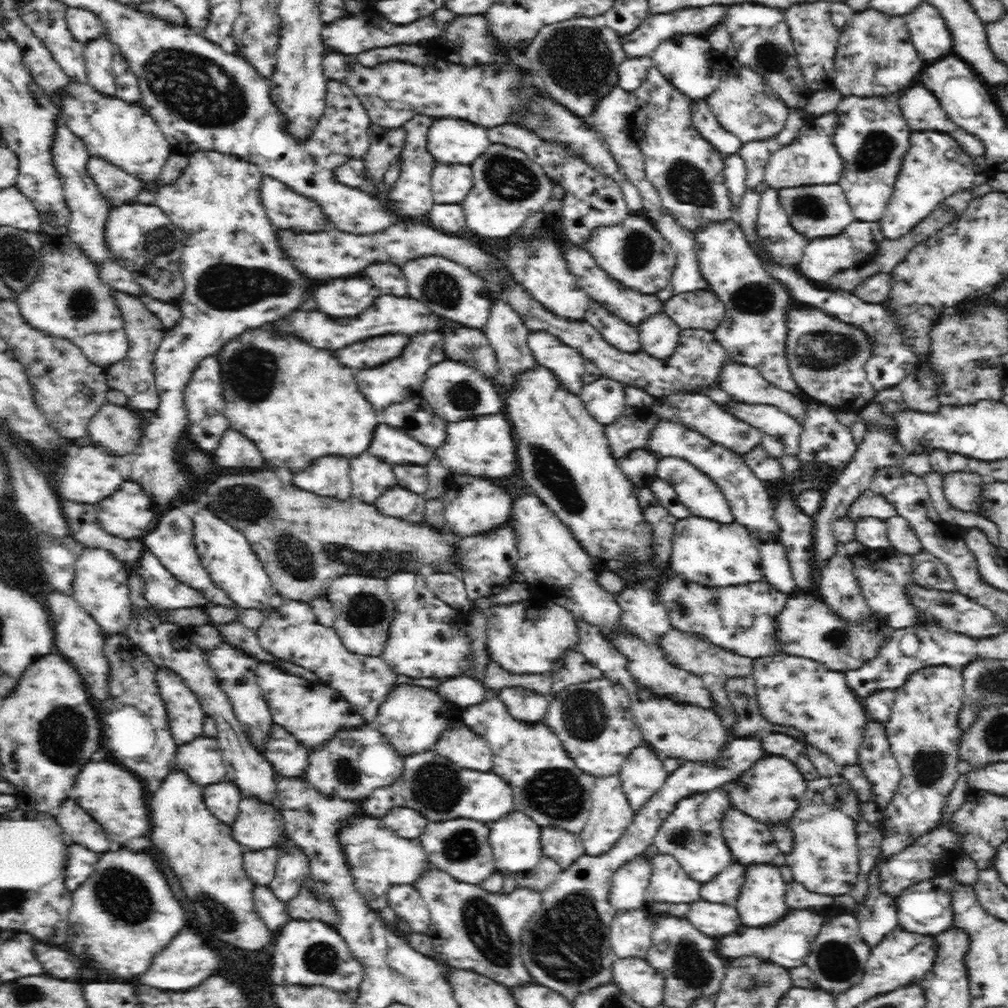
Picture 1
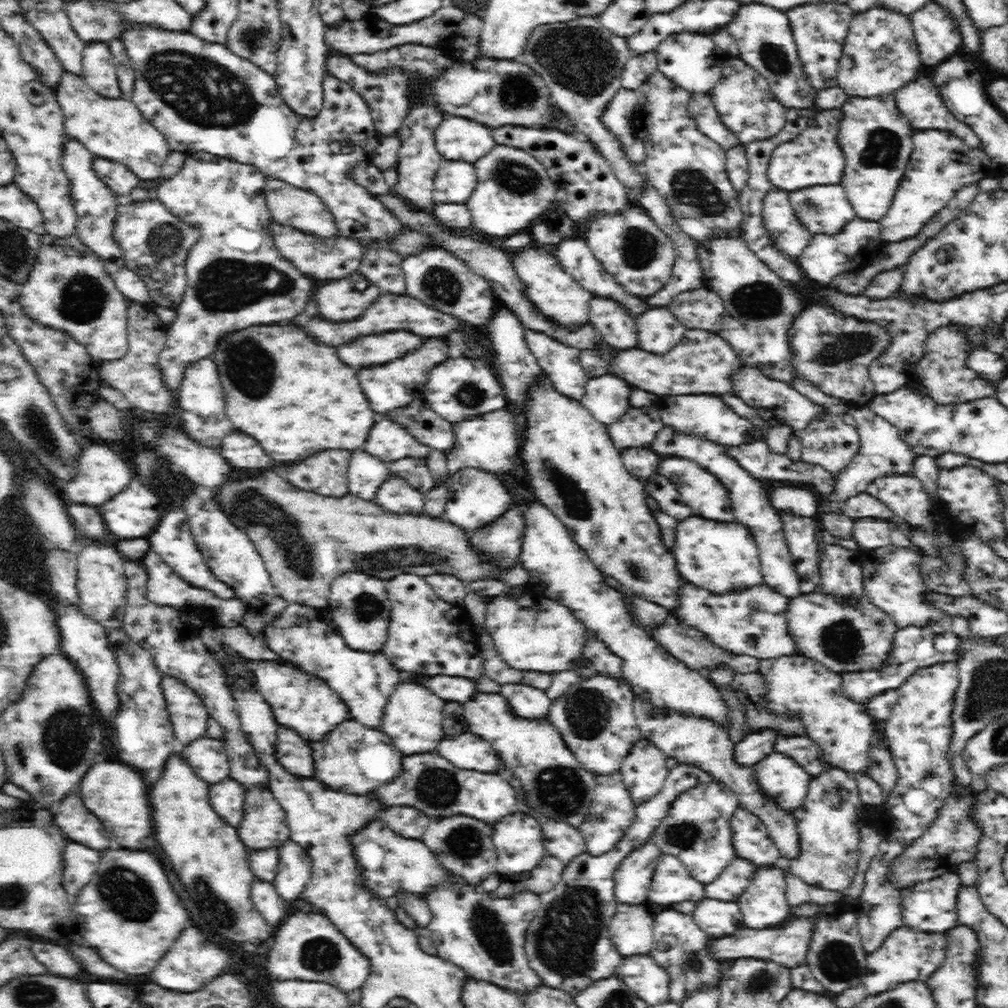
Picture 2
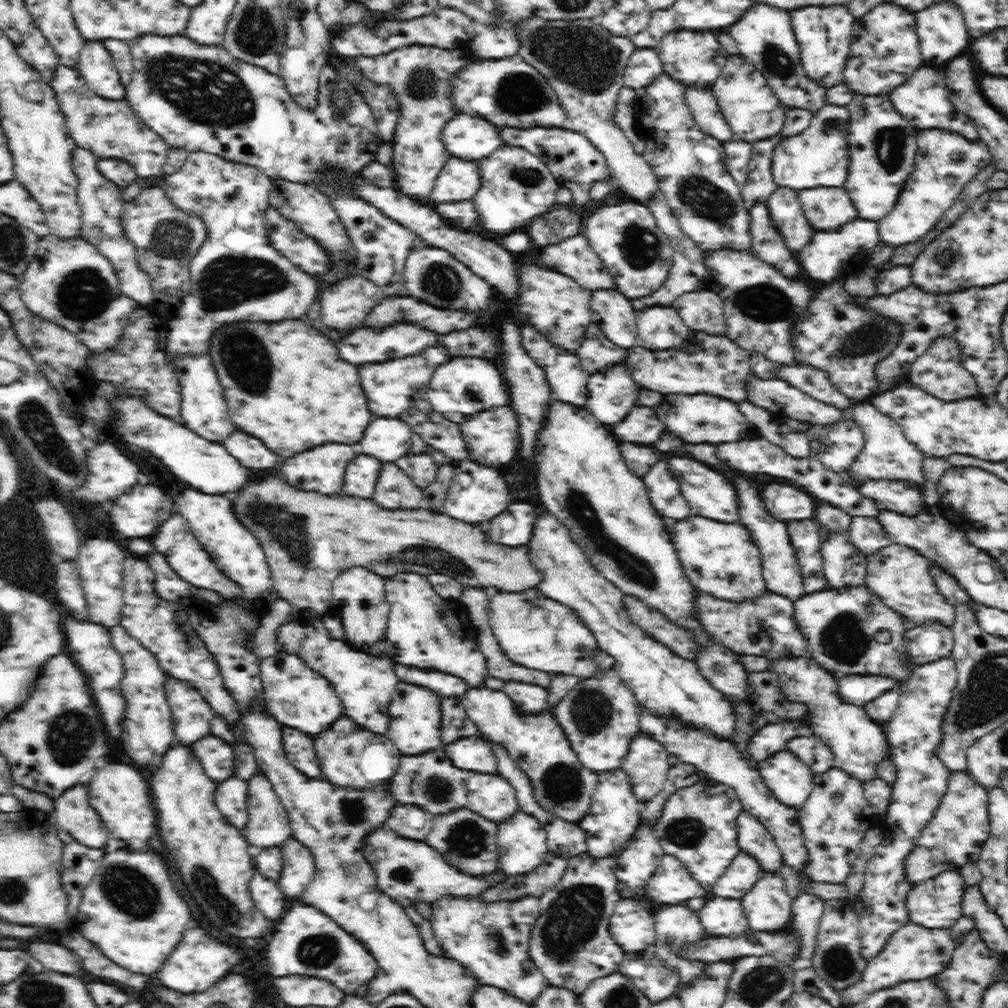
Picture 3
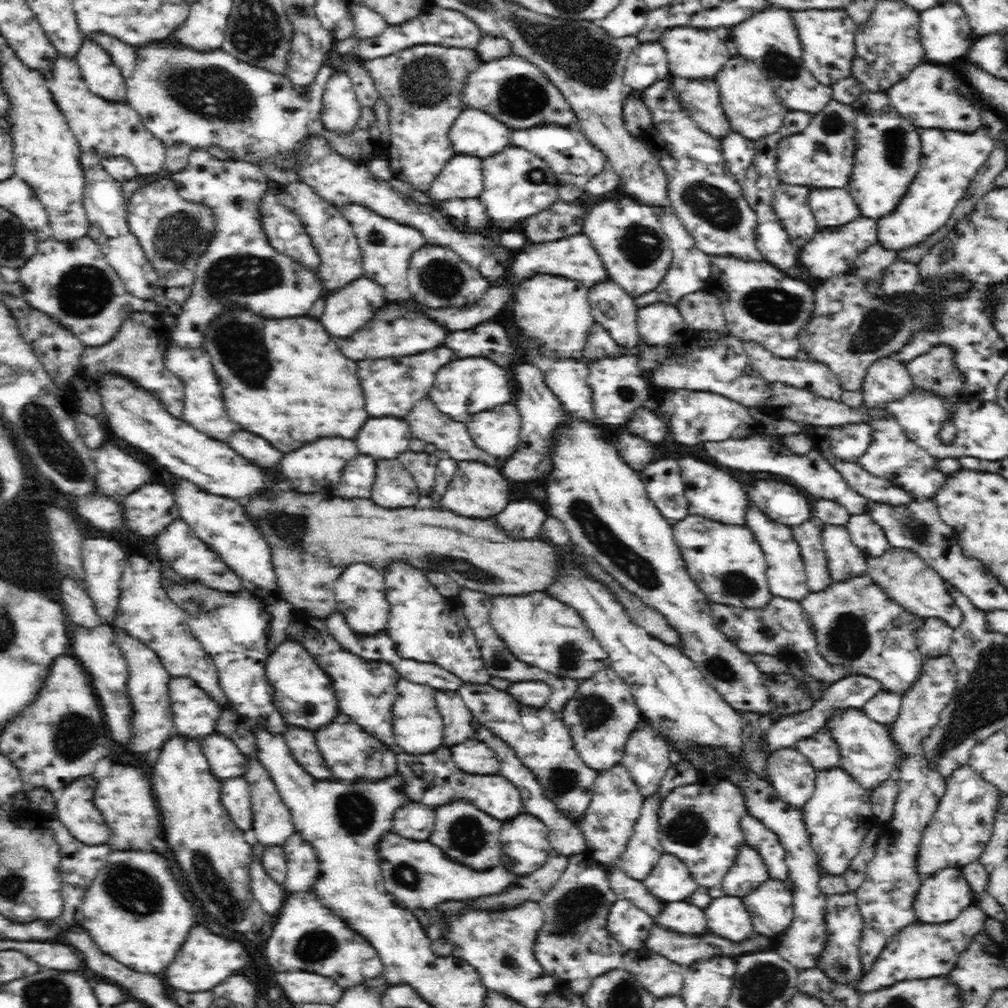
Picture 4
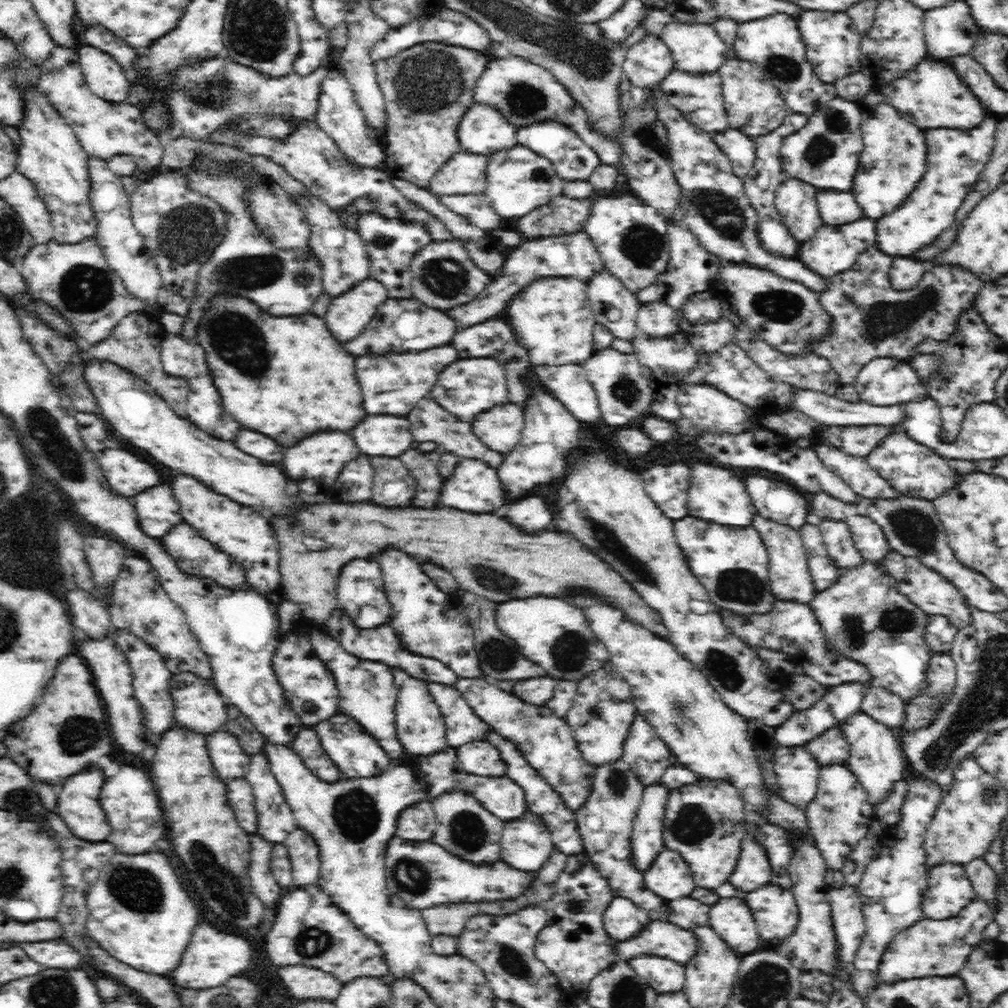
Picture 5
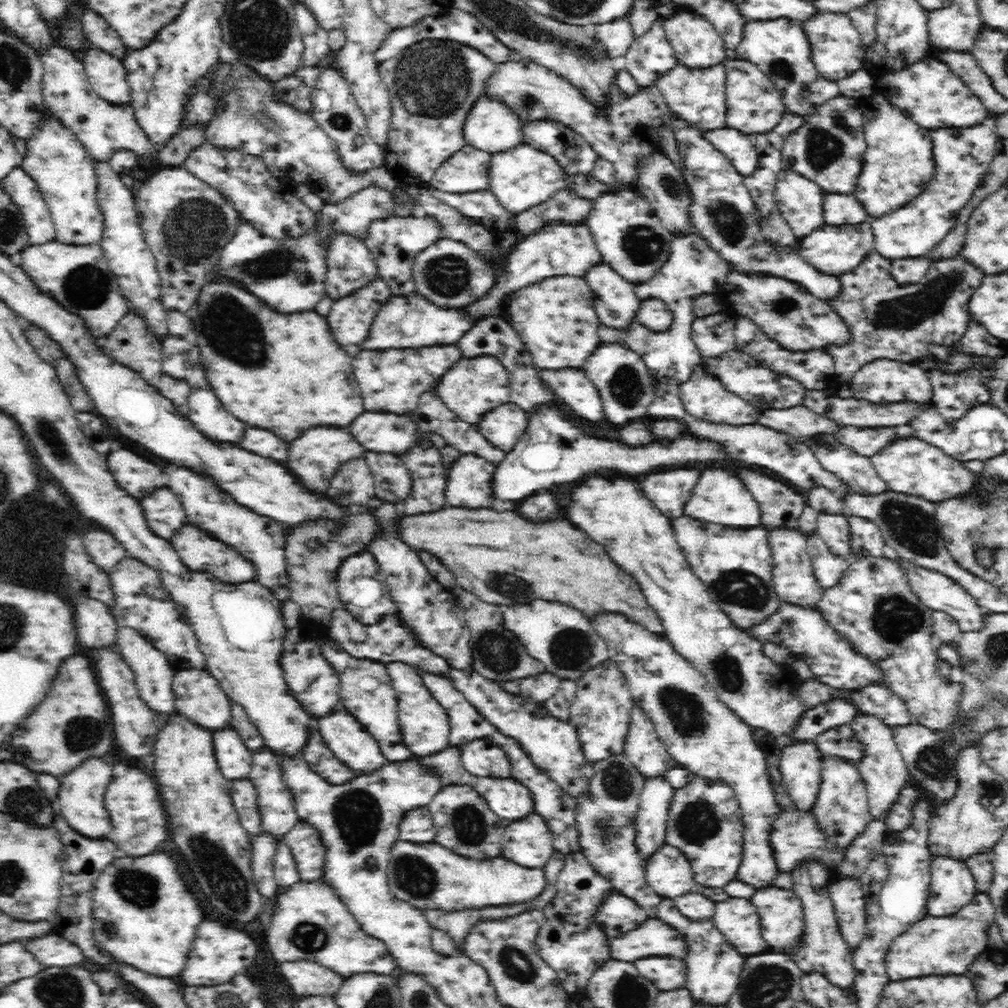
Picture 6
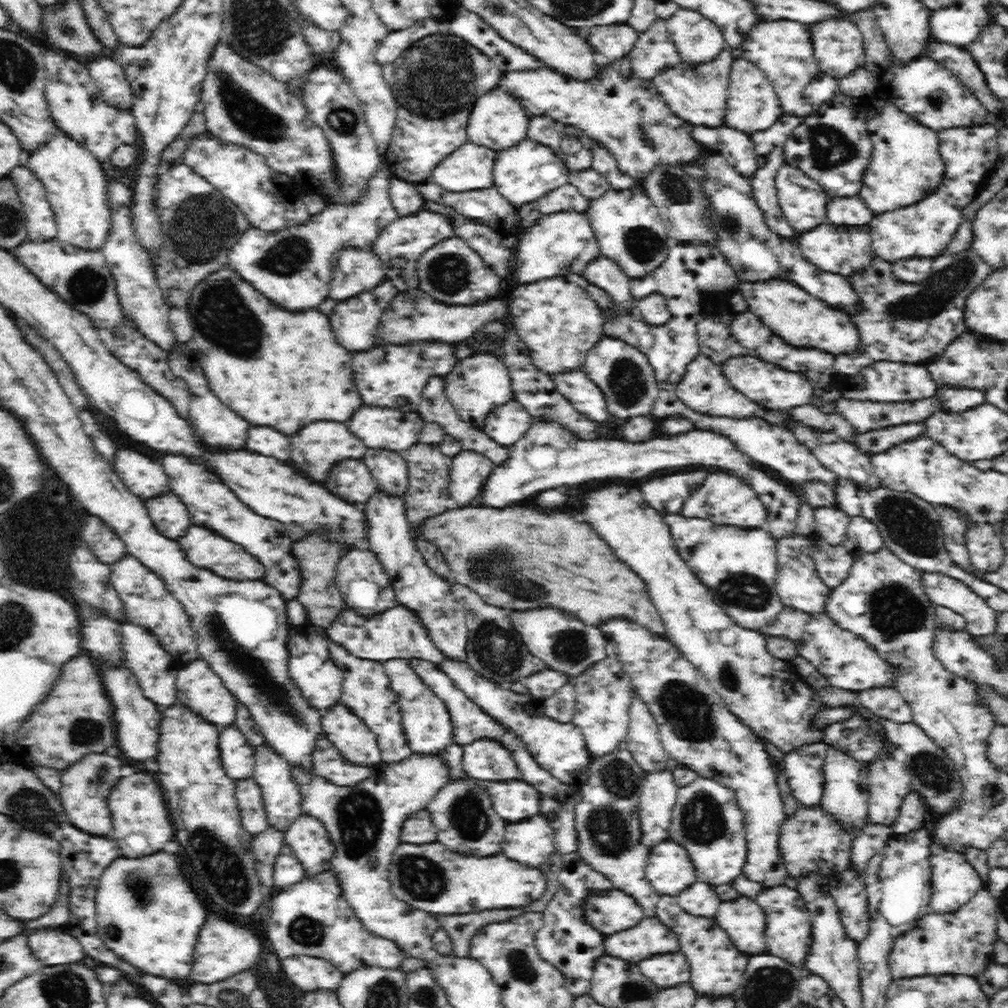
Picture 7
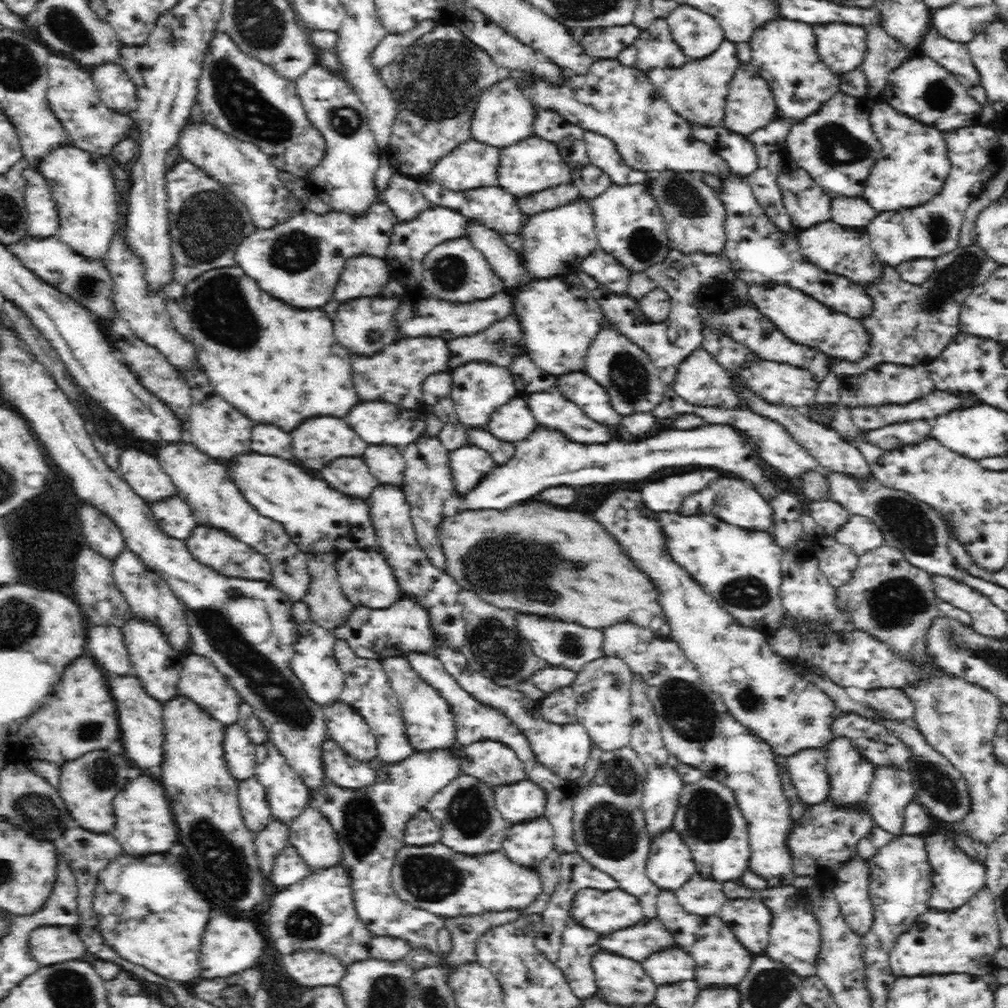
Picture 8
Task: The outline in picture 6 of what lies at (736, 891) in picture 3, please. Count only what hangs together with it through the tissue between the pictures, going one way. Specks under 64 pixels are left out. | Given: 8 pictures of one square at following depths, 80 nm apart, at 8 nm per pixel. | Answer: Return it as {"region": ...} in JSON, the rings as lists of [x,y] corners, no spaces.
{"region":[[[598,614],[590,623],[606,641],[609,659],[620,665],[620,672],[624,673],[625,679],[628,680],[635,704],[640,705],[653,721],[659,740],[664,744],[669,756],[696,776],[718,781],[734,790],[744,823],[744,855],[736,879],[748,882],[758,889],[772,886],[772,882],[780,874],[780,868],[775,858],[771,836],[774,824],[783,810],[776,801],[775,786],[772,785],[768,773],[764,752],[754,740],[754,729],[719,700],[714,688],[707,683],[706,677],[676,652],[674,645],[661,634],[645,630],[641,624],[630,622],[622,614]]]}

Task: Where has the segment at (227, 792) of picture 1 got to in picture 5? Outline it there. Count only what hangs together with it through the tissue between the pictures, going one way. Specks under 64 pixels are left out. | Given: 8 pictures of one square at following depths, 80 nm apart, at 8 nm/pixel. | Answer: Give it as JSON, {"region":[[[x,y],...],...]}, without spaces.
{"region":[[[245,778],[226,779],[228,804],[234,809],[238,823],[250,834],[256,834],[258,830],[258,813],[250,782]]]}

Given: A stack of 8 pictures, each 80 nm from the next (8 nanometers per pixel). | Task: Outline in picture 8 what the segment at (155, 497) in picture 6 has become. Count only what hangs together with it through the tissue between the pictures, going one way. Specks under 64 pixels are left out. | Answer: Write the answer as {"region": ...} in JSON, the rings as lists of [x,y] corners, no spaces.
{"region":[[[180,497],[151,503],[151,507],[159,526],[172,538],[186,541],[200,526],[190,505]]]}

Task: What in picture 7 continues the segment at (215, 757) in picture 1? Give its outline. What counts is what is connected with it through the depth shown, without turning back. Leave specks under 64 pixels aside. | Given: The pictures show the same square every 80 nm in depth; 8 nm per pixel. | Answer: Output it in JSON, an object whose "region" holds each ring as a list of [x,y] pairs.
{"region":[[[234,725],[221,728],[219,739],[220,744],[220,758],[224,765],[224,770],[228,777],[233,778],[234,781],[247,780],[252,778],[255,768],[254,746],[251,746],[246,739],[246,736]]]}

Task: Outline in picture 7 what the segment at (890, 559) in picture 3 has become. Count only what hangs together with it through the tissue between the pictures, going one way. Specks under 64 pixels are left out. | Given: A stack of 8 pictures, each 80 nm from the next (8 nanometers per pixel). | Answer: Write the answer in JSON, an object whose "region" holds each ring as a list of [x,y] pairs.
{"region":[[[924,572],[924,591],[936,606],[950,607],[966,619],[966,630],[974,636],[990,636],[999,627],[999,611],[995,611],[983,596],[959,580],[940,573]]]}

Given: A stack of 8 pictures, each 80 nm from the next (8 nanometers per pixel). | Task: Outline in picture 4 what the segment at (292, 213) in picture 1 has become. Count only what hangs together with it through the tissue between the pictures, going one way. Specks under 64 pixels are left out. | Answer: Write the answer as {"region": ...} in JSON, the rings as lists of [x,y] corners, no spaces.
{"region":[[[299,180],[288,185],[273,185],[278,192],[280,201],[302,219],[306,232],[318,257],[320,257],[319,278],[322,278],[324,290],[334,292],[340,288],[346,288],[352,280],[364,277],[363,253],[352,229],[350,221],[344,217],[339,208],[320,198],[307,184]]]}

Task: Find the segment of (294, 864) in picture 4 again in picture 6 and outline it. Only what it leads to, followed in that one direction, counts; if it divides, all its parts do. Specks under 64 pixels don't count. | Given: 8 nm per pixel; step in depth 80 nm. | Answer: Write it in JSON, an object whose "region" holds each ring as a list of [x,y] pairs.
{"region":[[[299,819],[283,836],[282,842],[290,847],[300,880],[313,881],[324,875],[328,849],[312,823]]]}

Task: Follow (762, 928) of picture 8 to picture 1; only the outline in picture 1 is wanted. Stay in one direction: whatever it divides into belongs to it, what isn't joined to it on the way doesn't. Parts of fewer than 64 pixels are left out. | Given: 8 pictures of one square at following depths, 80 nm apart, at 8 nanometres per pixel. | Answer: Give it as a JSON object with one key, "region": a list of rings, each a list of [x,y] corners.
{"region":[[[705,900],[690,903],[688,919],[700,932],[715,939],[732,934],[742,926],[735,905],[708,902]]]}

